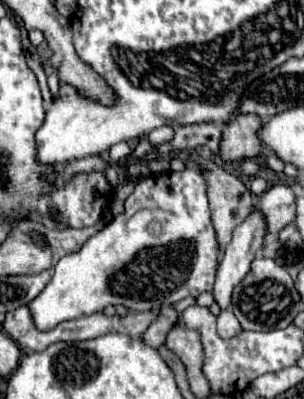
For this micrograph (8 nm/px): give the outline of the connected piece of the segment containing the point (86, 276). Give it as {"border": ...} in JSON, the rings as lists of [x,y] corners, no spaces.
{"border":[[[195,170],[163,172],[139,182],[133,194],[125,200],[125,210],[113,218],[101,232],[91,236],[79,252],[63,256],[45,290],[29,302],[29,312],[35,328],[41,332],[55,328],[65,320],[103,312],[105,306],[125,306],[145,312],[159,310],[163,304],[175,304],[187,296],[211,292],[219,264],[219,244],[209,216],[207,182]]]}

